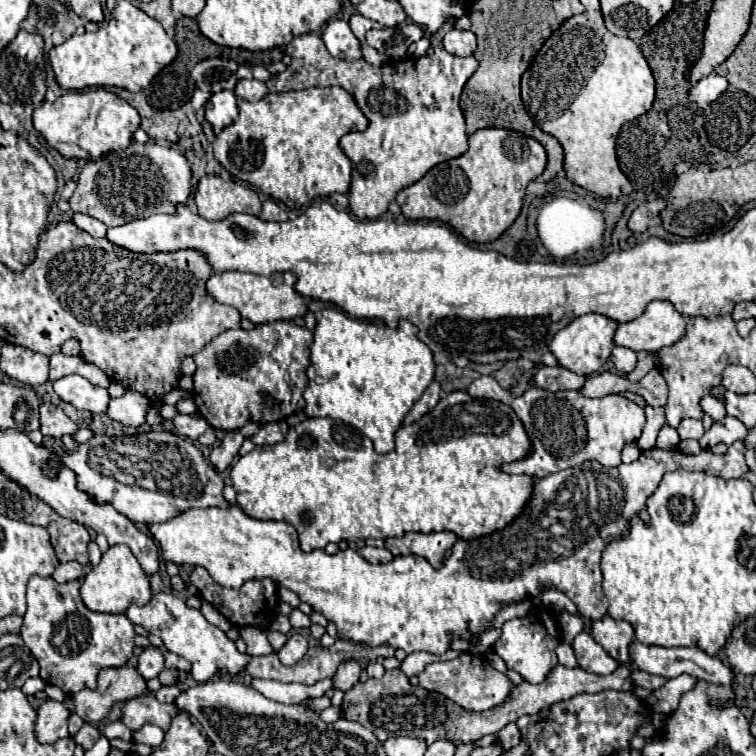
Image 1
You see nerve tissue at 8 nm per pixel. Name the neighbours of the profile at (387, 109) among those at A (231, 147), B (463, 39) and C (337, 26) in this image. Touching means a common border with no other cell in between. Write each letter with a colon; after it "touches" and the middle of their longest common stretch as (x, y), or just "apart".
A: touches (346, 133)
B: touches (454, 53)
C: touches (331, 54)

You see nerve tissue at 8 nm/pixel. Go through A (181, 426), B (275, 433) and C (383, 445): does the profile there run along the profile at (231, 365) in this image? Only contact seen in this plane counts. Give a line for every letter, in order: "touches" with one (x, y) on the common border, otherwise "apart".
A: touches (207, 421)
B: touches (272, 421)
C: touches (305, 372)

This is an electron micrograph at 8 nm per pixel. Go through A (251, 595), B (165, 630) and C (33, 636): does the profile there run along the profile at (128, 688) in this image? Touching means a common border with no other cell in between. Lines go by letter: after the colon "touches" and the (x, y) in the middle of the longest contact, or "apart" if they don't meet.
A: apart
B: apart
C: touches (97, 678)

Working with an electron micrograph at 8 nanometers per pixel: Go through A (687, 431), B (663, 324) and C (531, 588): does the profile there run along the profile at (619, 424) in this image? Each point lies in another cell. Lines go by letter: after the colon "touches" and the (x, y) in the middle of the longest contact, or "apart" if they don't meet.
A: apart
B: apart
C: touches (579, 465)

